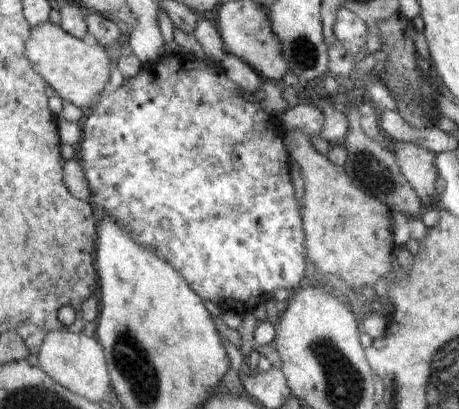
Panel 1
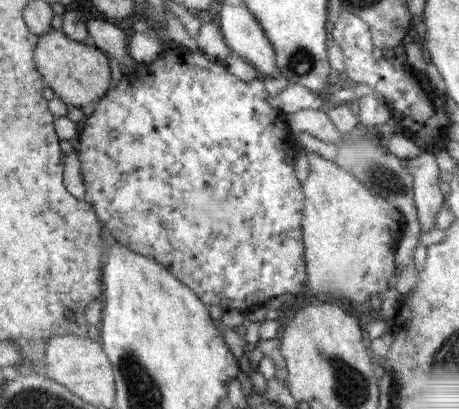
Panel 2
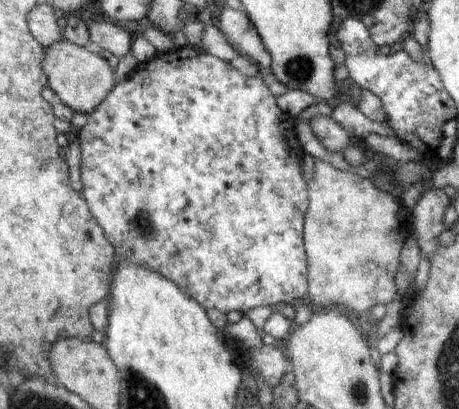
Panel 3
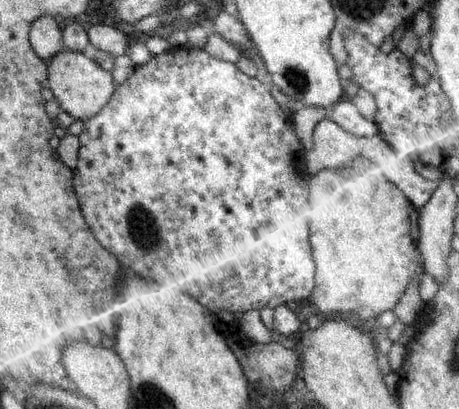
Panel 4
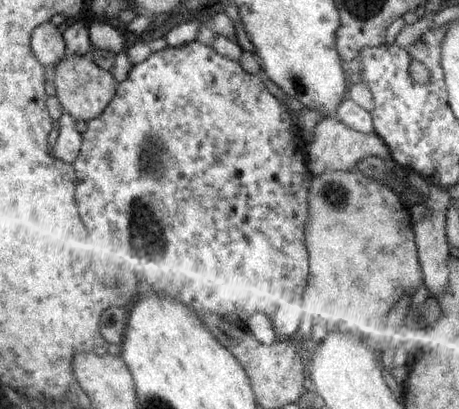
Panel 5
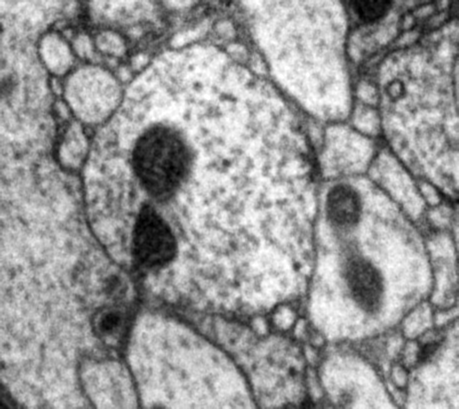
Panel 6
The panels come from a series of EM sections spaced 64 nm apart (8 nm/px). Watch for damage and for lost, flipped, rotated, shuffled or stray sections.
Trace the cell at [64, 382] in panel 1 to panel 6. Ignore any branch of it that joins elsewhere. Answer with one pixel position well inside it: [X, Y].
[109, 384]

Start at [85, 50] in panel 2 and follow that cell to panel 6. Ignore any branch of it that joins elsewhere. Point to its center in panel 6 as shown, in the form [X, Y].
[93, 93]

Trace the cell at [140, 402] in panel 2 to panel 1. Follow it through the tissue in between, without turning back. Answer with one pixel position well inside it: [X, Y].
[164, 356]

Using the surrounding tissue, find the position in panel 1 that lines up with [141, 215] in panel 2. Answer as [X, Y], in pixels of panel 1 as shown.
[141, 215]

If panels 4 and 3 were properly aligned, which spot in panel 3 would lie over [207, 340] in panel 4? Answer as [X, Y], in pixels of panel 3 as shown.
[203, 342]

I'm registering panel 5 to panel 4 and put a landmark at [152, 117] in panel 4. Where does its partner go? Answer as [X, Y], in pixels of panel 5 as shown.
[151, 114]

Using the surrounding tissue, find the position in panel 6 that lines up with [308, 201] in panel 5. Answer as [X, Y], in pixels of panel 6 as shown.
[313, 202]

